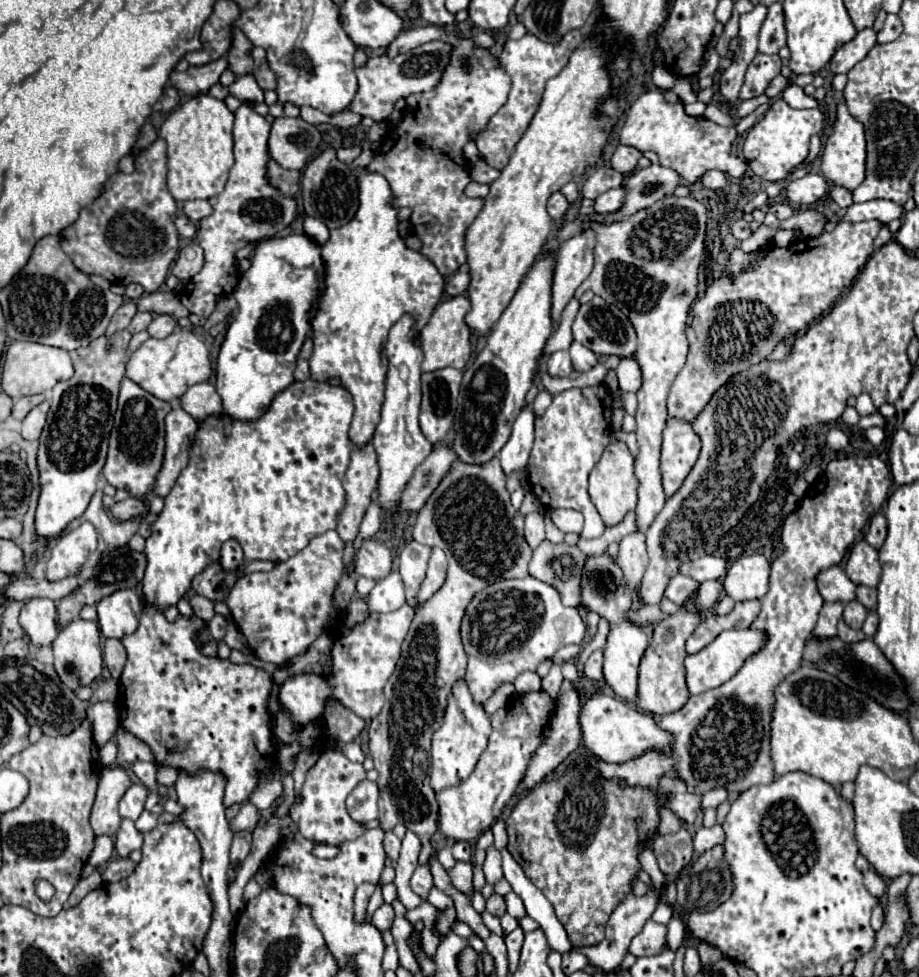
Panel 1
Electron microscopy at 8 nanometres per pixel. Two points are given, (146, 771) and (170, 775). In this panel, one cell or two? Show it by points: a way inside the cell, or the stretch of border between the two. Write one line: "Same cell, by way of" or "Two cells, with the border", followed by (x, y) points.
Two cells, with the border (156, 764), (156, 775), (160, 787)

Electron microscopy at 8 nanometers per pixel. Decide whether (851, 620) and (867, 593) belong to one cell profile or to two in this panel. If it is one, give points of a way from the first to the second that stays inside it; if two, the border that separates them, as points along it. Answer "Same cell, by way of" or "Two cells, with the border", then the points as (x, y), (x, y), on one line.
Two cells, with the border (856, 600), (858, 600), (862, 605), (864, 605), (864, 607), (869, 612)

